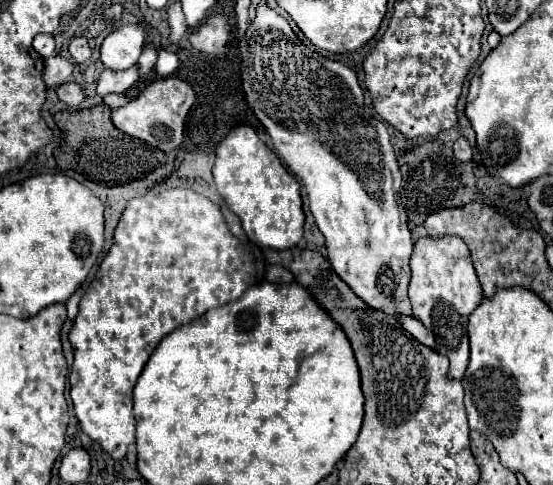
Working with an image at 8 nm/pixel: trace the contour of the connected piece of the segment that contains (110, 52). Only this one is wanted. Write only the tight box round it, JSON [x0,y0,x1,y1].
[101,23,149,69]

